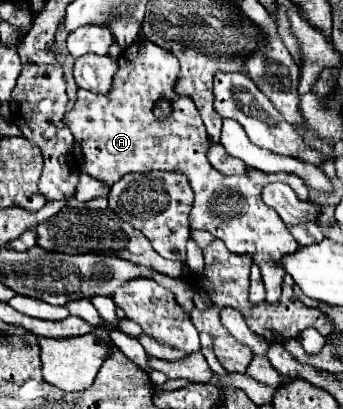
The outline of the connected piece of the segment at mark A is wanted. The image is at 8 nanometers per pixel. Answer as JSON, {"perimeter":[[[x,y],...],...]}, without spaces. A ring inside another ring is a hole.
{"perimeter":[[[139,37],[131,47],[119,55],[119,71],[113,81],[113,89],[107,95],[93,95],[85,89],[77,91],[77,103],[65,113],[65,123],[73,131],[73,137],[83,147],[85,163],[83,173],[103,181],[105,185],[117,183],[127,173],[149,173],[149,171],[179,171],[187,175],[193,187],[194,201],[189,225],[191,229],[209,231],[221,239],[229,251],[249,255],[261,269],[267,301],[275,303],[281,295],[285,269],[277,265],[285,253],[297,249],[297,241],[289,233],[287,225],[261,201],[261,189],[267,183],[283,181],[293,187],[301,201],[309,201],[309,191],[299,177],[289,173],[265,175],[249,169],[247,175],[225,177],[211,169],[205,159],[209,147],[209,135],[197,107],[191,99],[175,93],[175,81],[179,75],[179,61],[165,49]],[[157,101],[171,101],[171,113],[163,119],[155,117],[153,105]]]}

